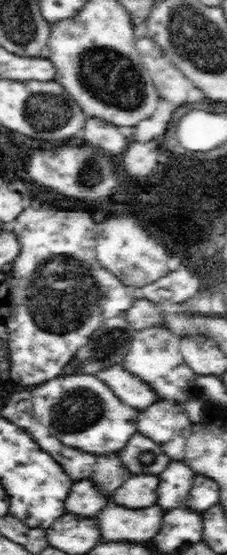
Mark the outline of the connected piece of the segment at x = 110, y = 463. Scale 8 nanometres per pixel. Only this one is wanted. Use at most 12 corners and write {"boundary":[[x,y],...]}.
{"boundary":[[117,455],[97,456],[89,479],[100,495],[112,497],[128,479]]}

